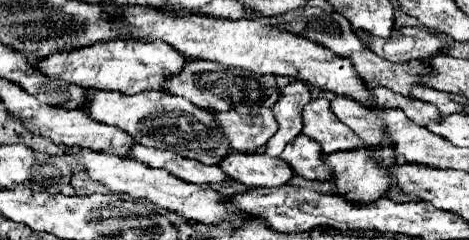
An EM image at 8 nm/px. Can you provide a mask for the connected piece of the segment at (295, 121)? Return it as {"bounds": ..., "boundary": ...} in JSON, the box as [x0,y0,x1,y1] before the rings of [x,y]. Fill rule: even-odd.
{"bounds":[265,81,311,157],"boundary":[[[291,81],[283,91],[279,101],[273,107],[279,131],[265,143],[265,153],[279,157],[283,147],[301,133],[301,111],[311,101],[311,91],[303,81]]]}

